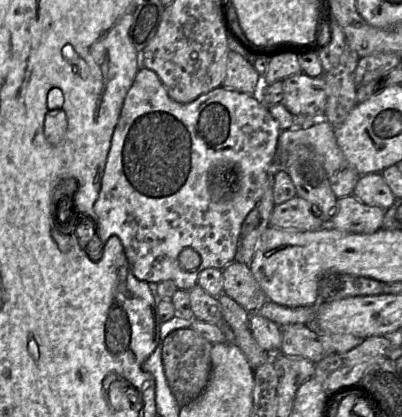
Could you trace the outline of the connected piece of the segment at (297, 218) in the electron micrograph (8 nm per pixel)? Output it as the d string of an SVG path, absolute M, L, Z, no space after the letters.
M295 195L292 199L275 205L270 225L289 230L315 231L326 224L315 207Z

